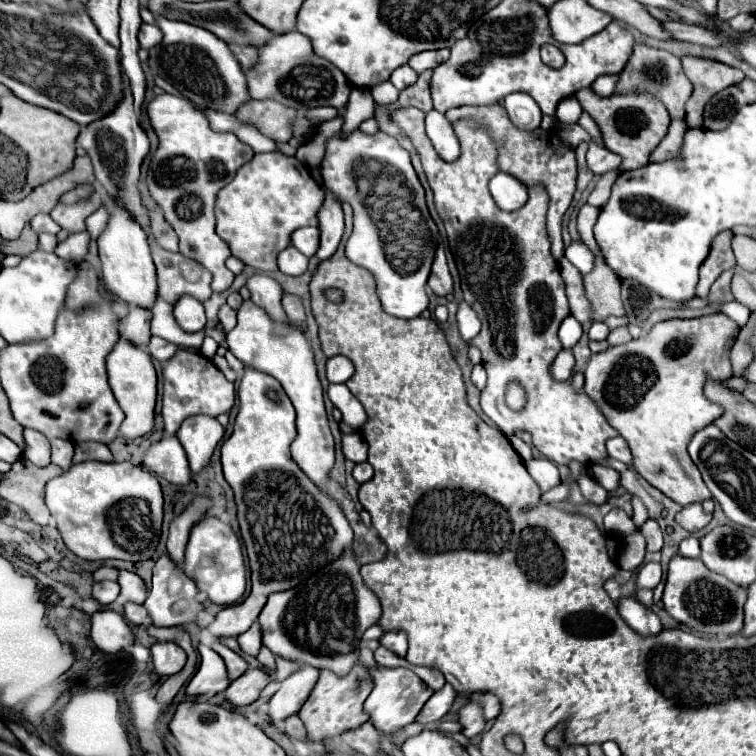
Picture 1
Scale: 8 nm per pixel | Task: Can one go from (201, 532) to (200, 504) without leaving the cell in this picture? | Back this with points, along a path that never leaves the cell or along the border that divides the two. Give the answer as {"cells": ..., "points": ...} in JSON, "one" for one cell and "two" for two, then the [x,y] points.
{"cells":"two","points":[[181,568],[182,563],[184,562],[184,551],[190,536],[191,528],[200,519],[203,519],[203,516],[206,515]]}

